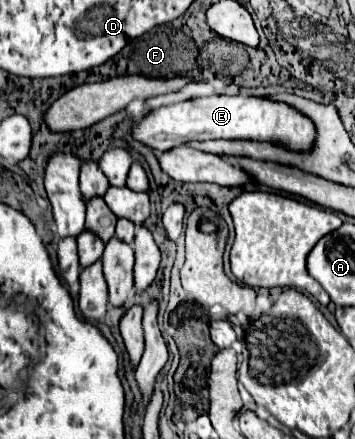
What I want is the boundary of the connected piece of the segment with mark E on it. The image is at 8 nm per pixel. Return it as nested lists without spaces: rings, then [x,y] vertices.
[[[206,96],[192,98],[176,104],[166,104],[150,110],[146,116],[132,124],[132,138],[152,148],[154,154],[182,146],[190,140],[216,140],[216,138],[244,138],[244,140],[270,140],[286,144],[286,148],[306,150],[314,144],[314,124],[294,112],[294,108],[254,96]]]

